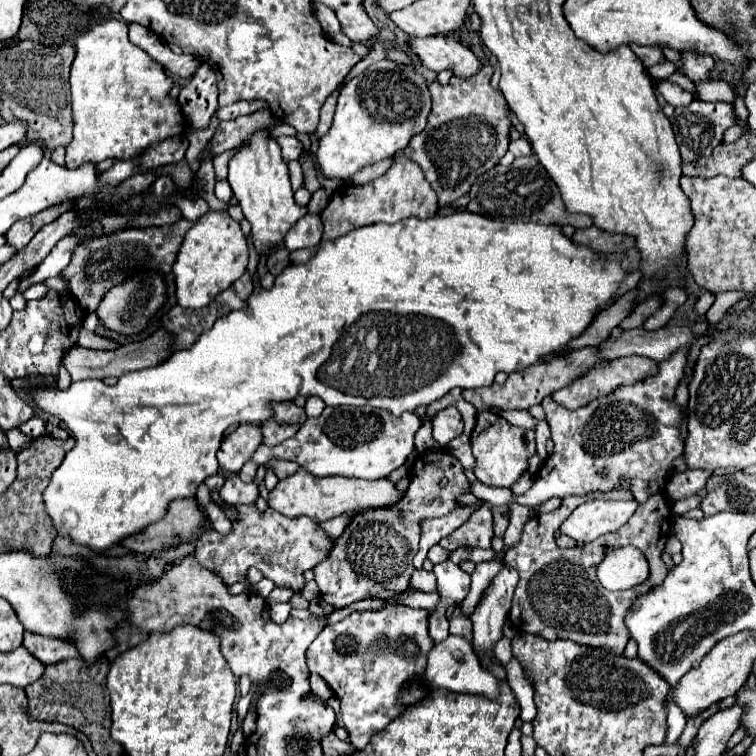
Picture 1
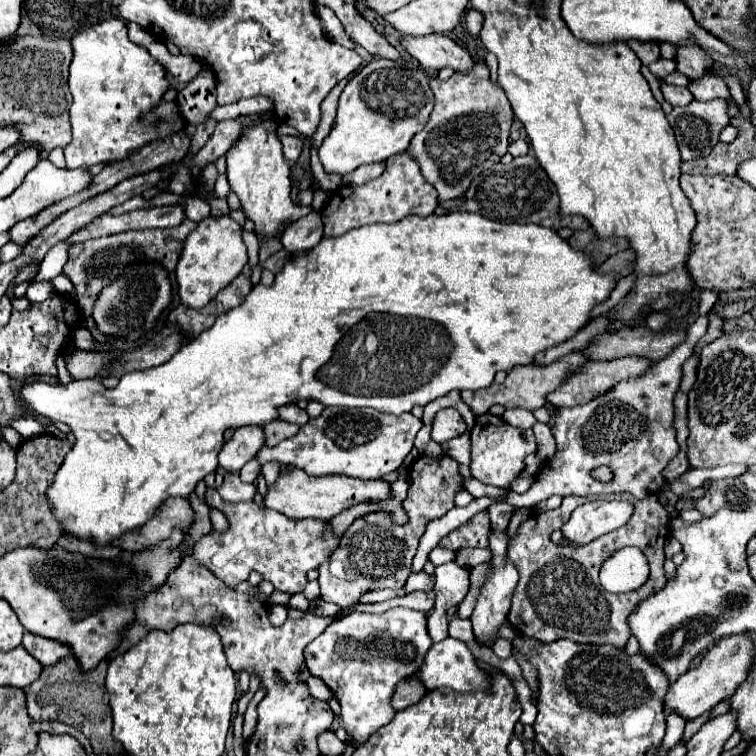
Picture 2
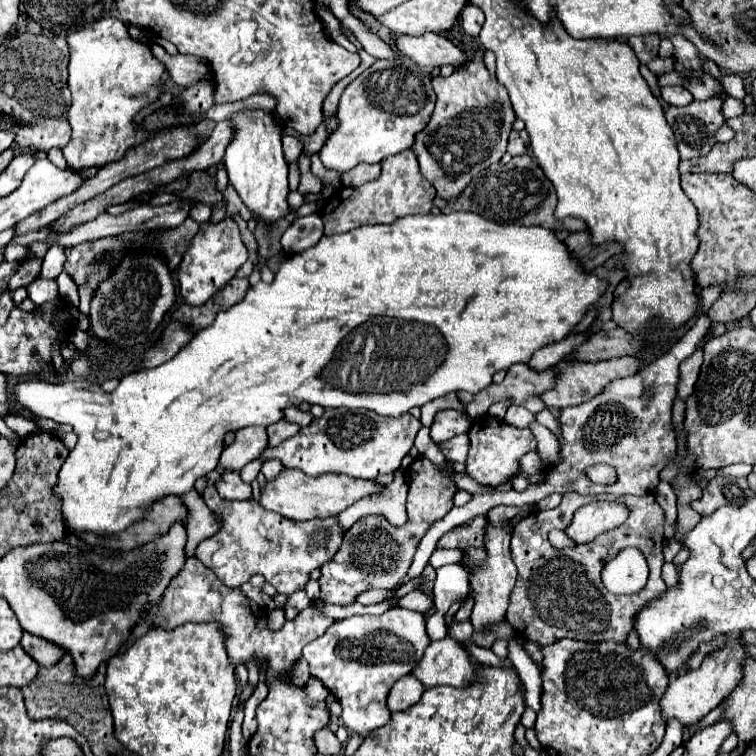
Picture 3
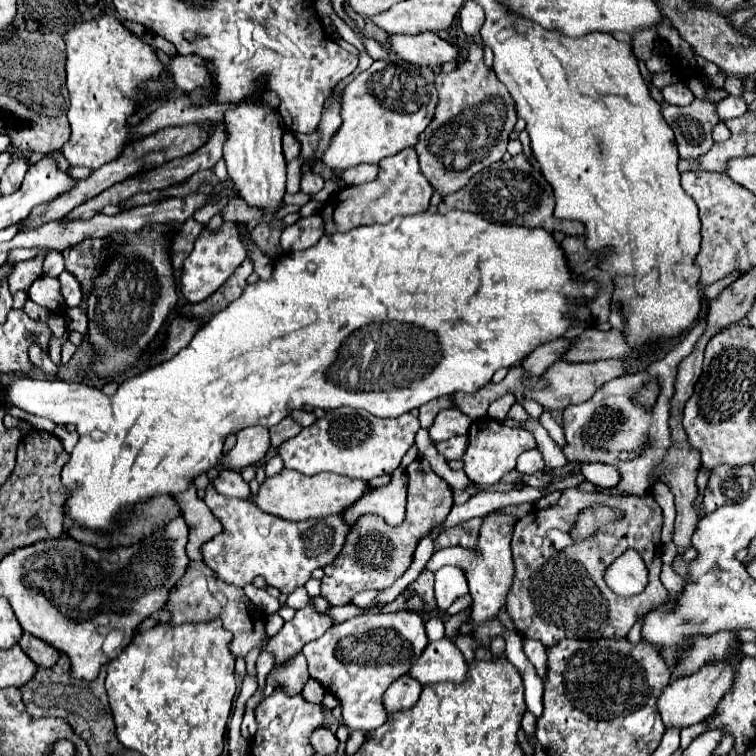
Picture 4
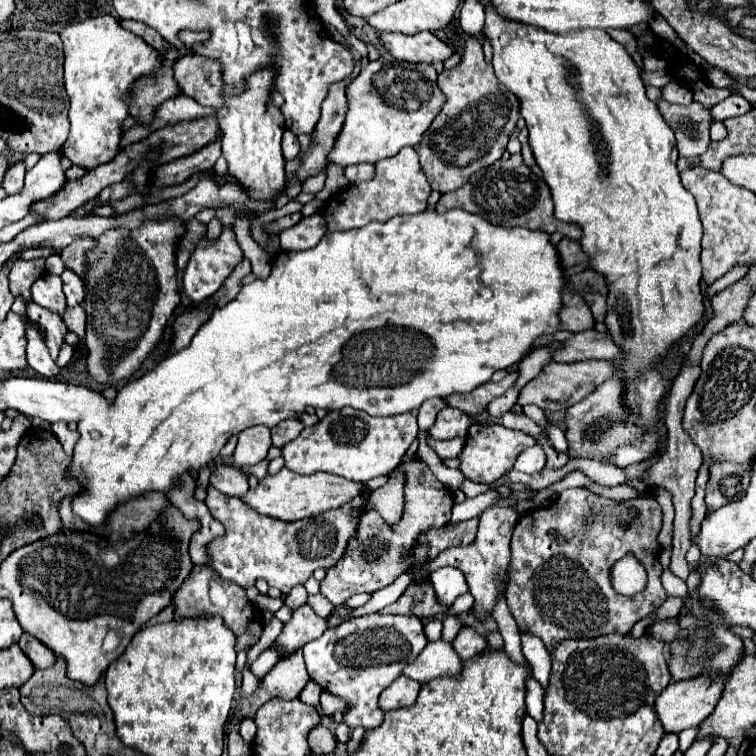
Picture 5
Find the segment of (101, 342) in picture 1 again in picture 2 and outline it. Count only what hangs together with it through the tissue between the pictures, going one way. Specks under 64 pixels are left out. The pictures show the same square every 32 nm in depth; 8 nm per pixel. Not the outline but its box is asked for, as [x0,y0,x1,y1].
[72,328,96,350]

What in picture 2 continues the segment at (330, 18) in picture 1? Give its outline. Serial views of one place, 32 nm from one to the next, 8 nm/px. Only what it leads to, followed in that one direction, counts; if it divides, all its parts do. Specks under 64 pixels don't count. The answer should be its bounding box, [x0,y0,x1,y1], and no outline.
[316,6,356,50]

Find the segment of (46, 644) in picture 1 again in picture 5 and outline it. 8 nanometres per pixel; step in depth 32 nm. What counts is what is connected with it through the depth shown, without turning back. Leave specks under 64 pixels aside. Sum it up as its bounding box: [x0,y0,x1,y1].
[18,634,56,668]

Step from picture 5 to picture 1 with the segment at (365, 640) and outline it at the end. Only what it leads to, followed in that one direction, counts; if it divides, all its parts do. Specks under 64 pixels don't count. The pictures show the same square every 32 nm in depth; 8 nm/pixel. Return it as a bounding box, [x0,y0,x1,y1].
[308,606,432,748]

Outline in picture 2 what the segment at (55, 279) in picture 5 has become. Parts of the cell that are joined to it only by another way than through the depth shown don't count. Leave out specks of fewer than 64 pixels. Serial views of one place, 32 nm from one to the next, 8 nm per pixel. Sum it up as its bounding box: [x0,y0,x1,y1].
[26,282,56,302]

